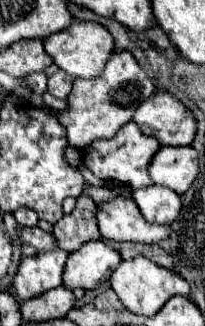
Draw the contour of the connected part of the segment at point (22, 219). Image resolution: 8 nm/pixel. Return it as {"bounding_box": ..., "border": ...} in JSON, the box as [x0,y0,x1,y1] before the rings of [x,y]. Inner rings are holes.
{"bounding_box":[16,209,38,227],"border":[[[24,209],[24,211],[16,211],[16,221],[20,227],[36,227],[38,225],[38,215],[30,209]]]}

